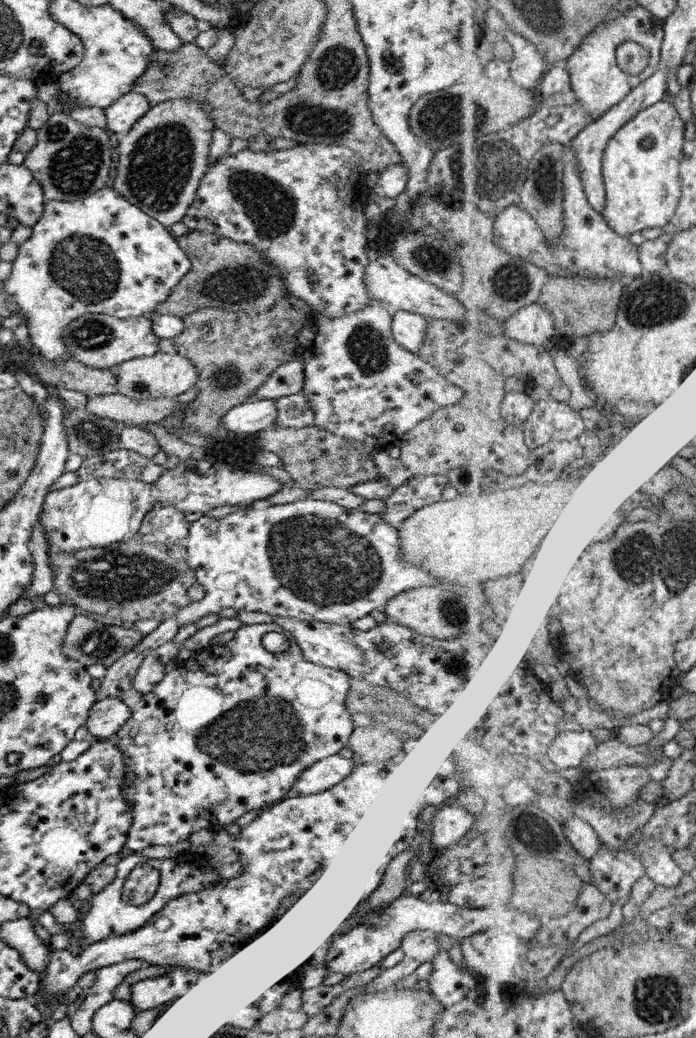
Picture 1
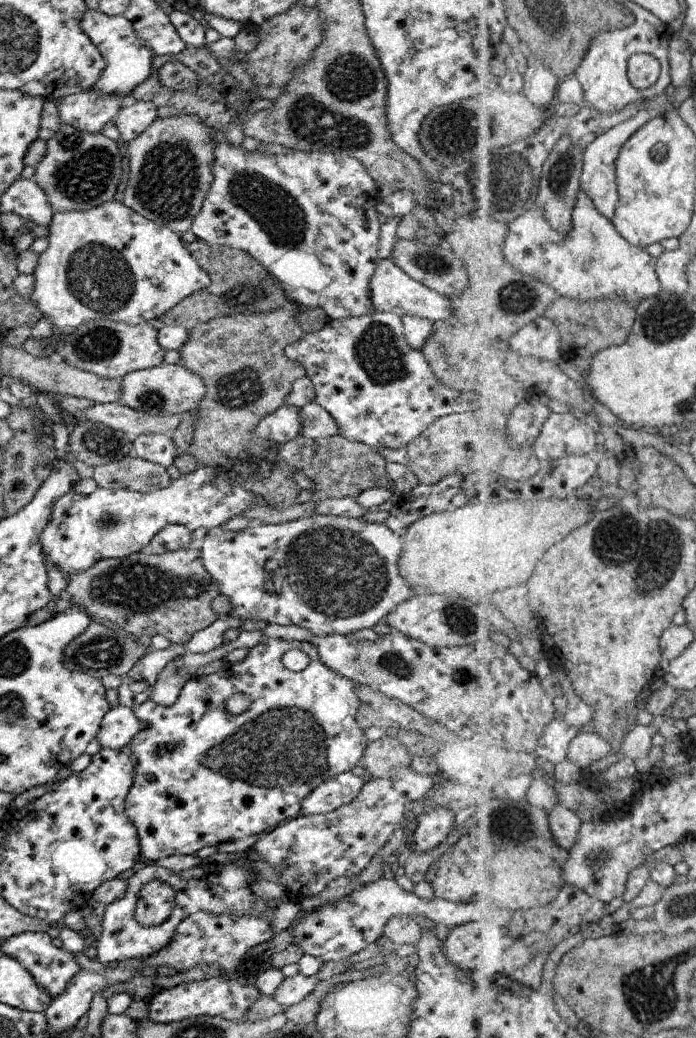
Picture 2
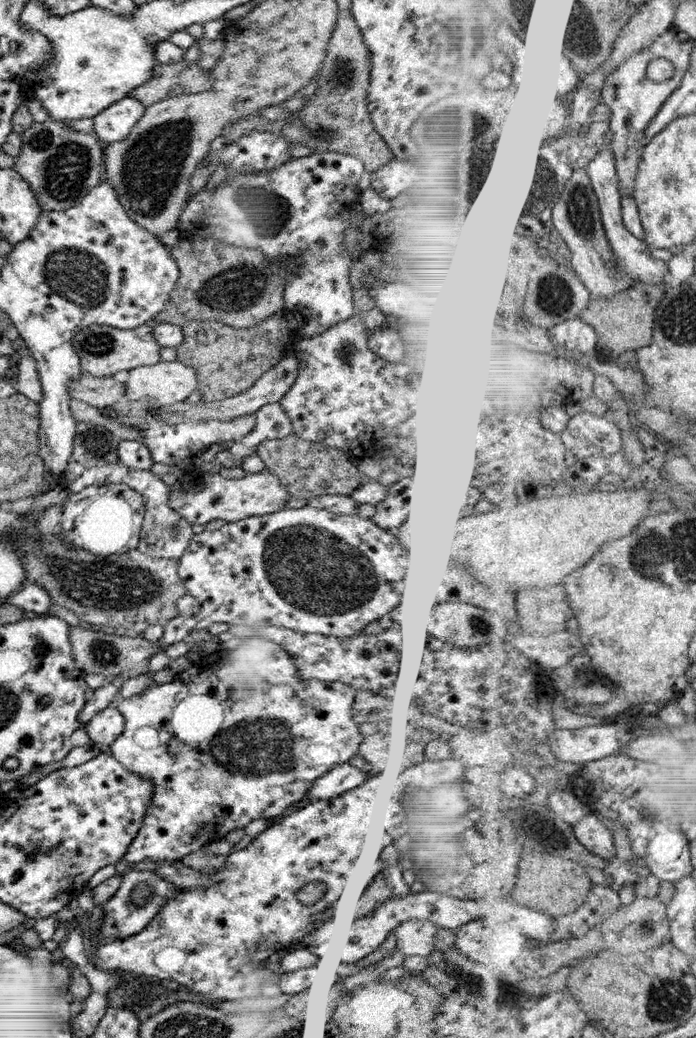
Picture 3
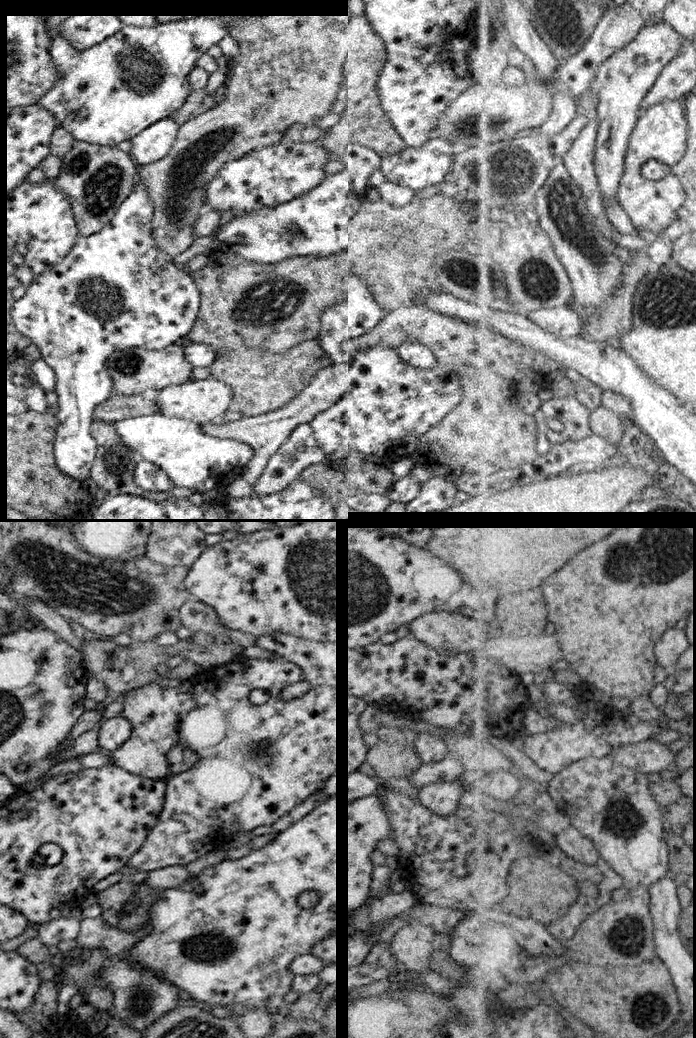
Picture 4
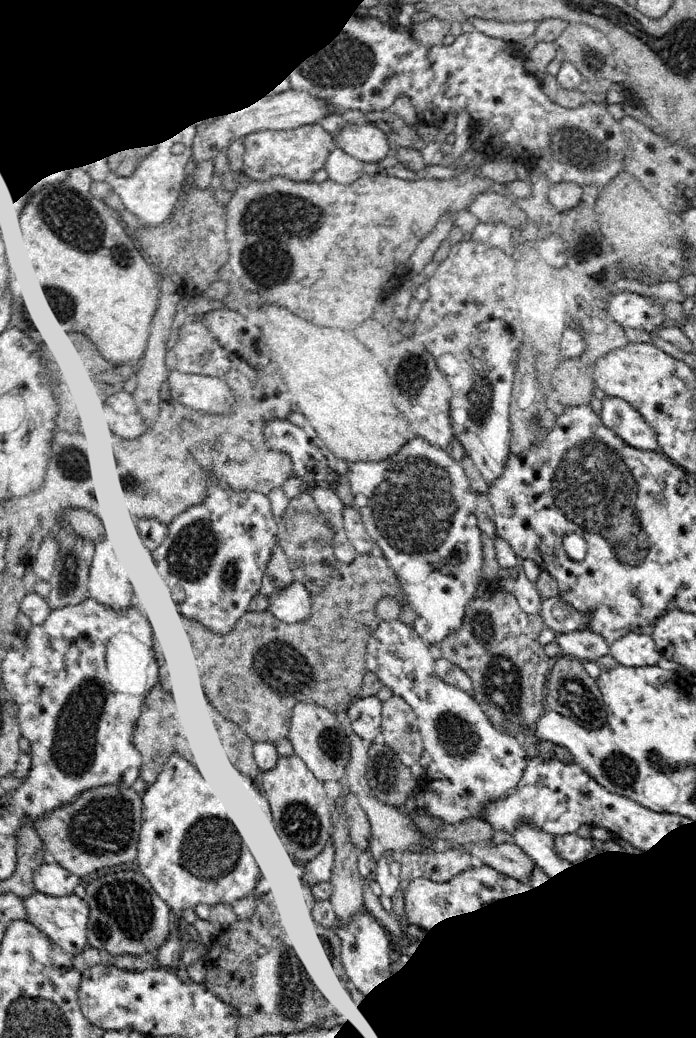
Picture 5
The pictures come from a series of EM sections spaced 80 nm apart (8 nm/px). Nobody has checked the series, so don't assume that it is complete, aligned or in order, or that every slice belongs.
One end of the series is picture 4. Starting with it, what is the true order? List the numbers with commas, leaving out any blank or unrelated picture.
4, 3, 1, 2, 5

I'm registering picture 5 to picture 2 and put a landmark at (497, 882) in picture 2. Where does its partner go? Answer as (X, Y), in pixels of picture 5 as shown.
(641, 229)

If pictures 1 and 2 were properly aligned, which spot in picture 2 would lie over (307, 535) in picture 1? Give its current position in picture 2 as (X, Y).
(324, 549)

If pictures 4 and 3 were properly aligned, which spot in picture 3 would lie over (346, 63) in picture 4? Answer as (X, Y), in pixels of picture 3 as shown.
(331, 46)

